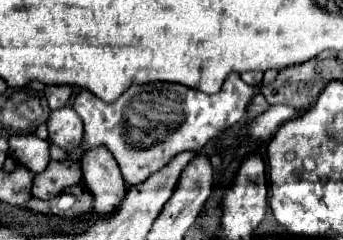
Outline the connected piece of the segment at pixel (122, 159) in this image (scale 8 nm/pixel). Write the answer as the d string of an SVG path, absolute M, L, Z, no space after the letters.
M229 74L223 82L221 92L209 96L199 90L187 88L183 84L171 84L171 82L149 82L131 86L117 102L105 104L99 100L93 92L81 90L73 102L73 108L81 116L85 124L85 136L79 150L69 154L67 162L49 162L47 170L37 174L33 180L31 194L43 200L49 200L57 194L61 194L65 188L81 182L81 170L79 170L79 158L83 150L93 146L107 146L109 152L115 156L123 180L127 184L139 184L145 182L151 174L165 168L171 158L185 150L199 152L203 146L207 146L213 138L217 138L221 132L233 128L237 122L241 122L247 104L255 96L255 88L245 84L239 74Z

